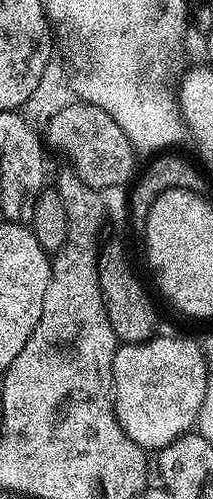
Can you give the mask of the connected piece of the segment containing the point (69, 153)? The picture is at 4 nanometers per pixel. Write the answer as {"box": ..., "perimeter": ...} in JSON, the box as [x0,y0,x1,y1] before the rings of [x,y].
{"box":[43,103,135,190],"perimeter":[[[77,103],[60,110],[43,128],[43,140],[51,149],[69,159],[68,167],[92,188],[100,190],[109,185],[126,185],[135,174],[135,153],[127,134],[119,130],[115,118],[94,104]]]}

